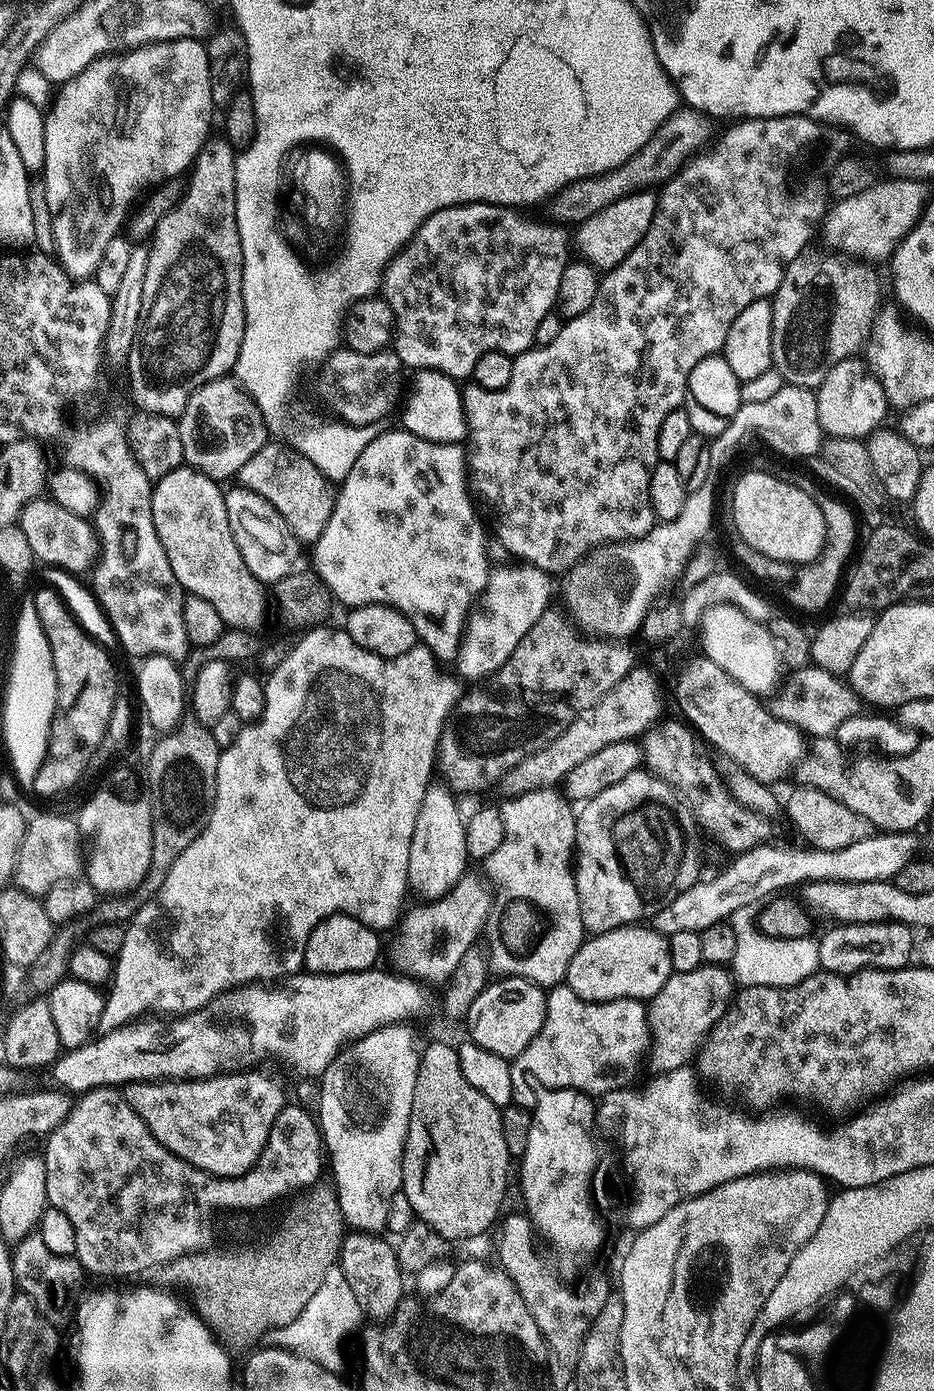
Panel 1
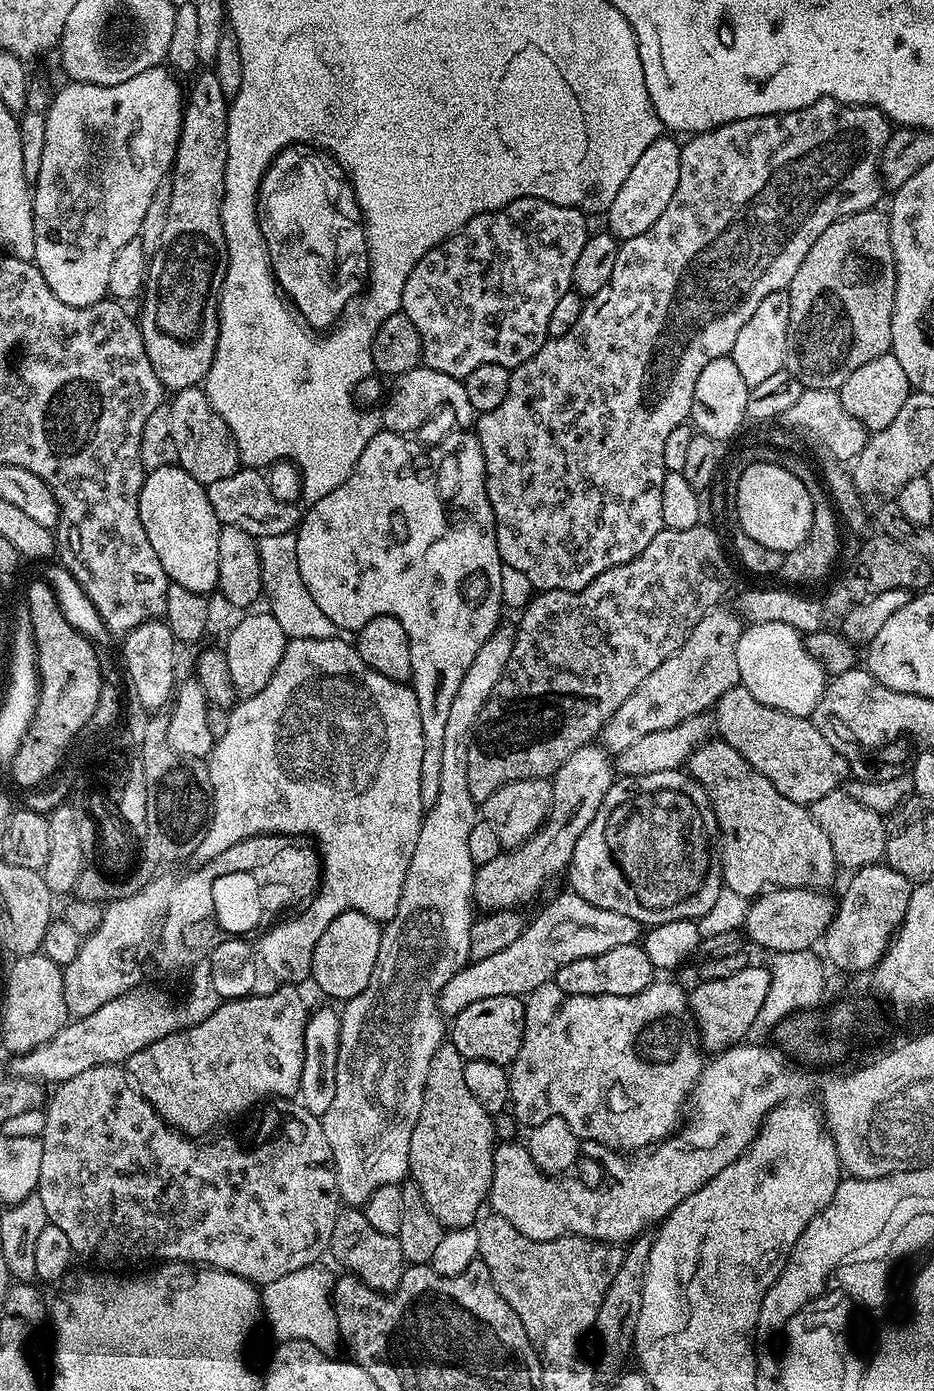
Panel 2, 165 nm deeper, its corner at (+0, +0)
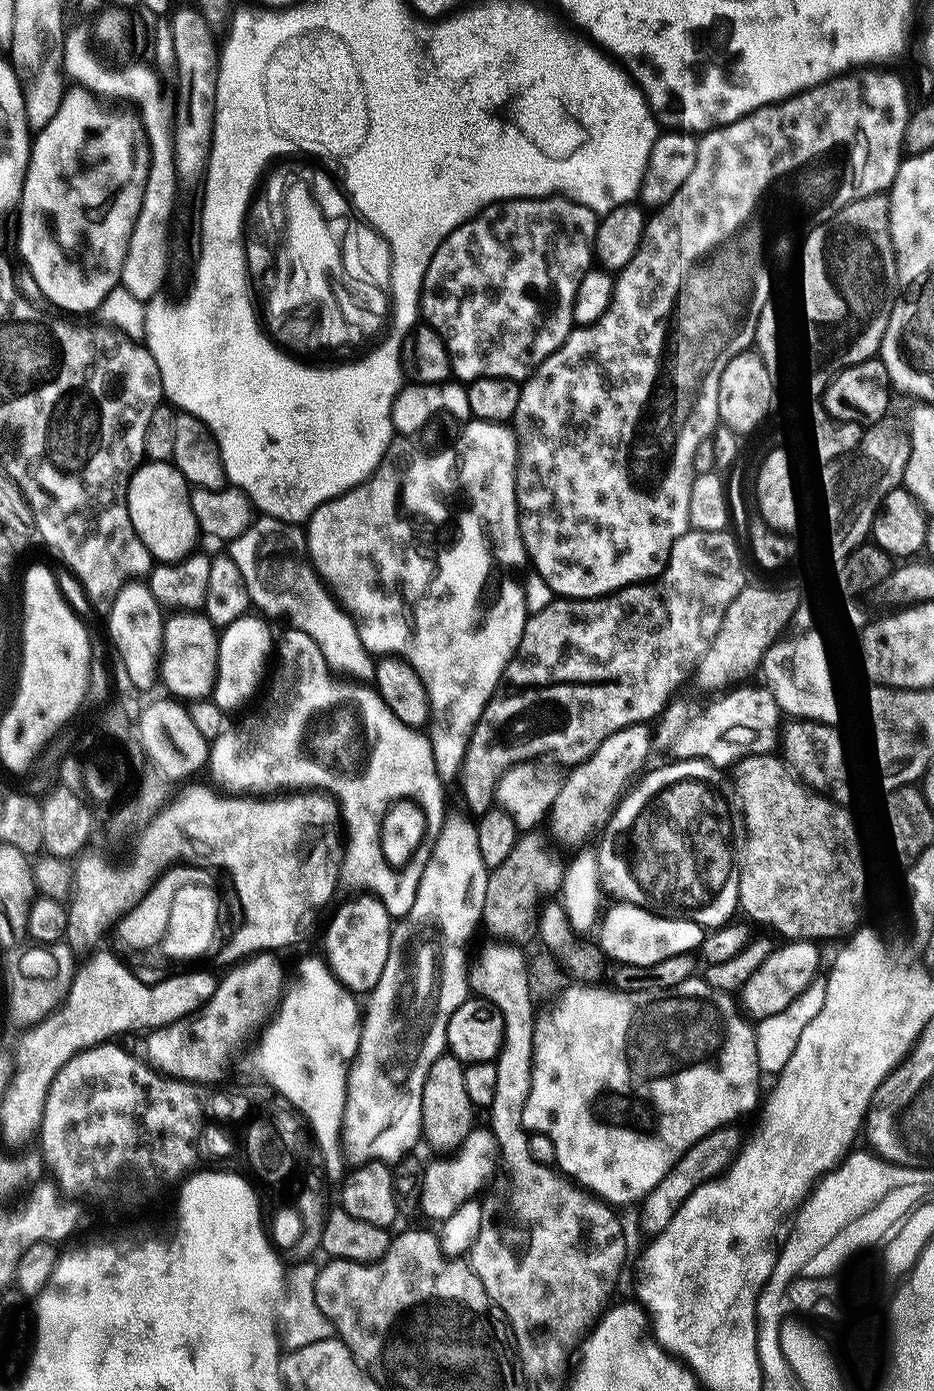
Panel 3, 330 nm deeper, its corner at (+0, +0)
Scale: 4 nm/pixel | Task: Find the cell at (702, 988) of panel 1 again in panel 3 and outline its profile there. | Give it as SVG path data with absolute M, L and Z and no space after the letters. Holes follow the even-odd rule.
M811 940L784 942L781 948L780 945L773 947L766 962L762 962L762 966L758 966L754 974L750 974L750 978L738 993L738 1000L743 1011L753 1021L759 1022L786 1010L786 1006L790 1006L790 1002L794 1002L794 998L798 998L798 994L812 980L817 979L819 972L816 971L820 968L820 952L816 948L819 947Z

